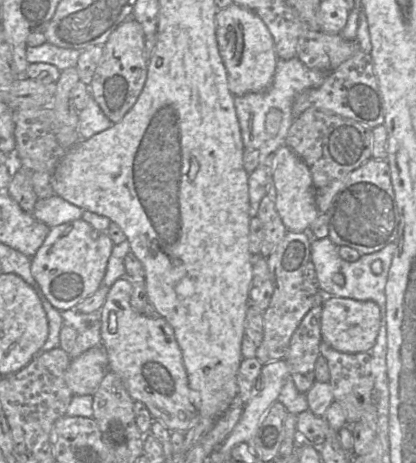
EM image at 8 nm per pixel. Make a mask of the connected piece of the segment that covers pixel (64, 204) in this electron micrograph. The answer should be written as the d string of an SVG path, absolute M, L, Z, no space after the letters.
M54 194L49 198L38 199L33 214L50 228L83 217L84 209Z

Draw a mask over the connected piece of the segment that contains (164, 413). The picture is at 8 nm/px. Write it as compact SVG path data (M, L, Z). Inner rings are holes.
M127 277L116 280L110 287L101 313L101 344L105 347L110 371L122 379L126 389L135 401L146 405L154 418L170 431L186 432L199 422L200 394L189 387L182 351L172 326L163 317L149 318L137 312L131 305L132 283Z

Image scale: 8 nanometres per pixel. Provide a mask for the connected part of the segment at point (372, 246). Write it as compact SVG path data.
M371 158L352 171L334 197L329 209L324 213L328 216L328 238L337 246L348 246L357 250L360 256L377 252L394 242L398 238L400 213L392 187L388 162Z

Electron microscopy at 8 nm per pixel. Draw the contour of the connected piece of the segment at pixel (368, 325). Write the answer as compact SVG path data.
M325 297L321 317L322 340L343 353L369 352L375 345L380 328L380 309L373 301Z

